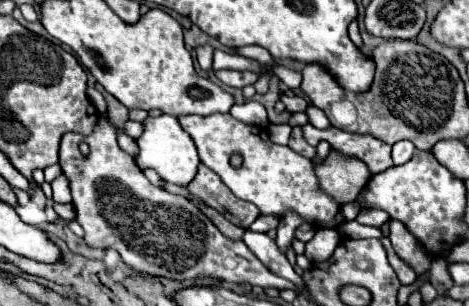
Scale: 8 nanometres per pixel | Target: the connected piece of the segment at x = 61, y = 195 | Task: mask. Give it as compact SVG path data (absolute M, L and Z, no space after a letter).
M60 174L54 182L52 182L52 192L54 192L54 202L60 202L60 204L70 204L72 202L72 196L70 196L70 182L64 174Z

